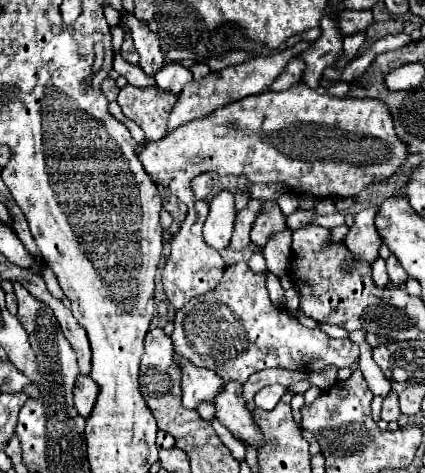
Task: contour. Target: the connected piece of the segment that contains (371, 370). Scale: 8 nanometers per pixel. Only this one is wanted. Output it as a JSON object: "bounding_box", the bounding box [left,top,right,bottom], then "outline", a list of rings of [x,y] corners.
{"bounding_box":[350,330,390,396],"outline":[[[358,330],[350,334],[350,340],[356,342],[360,346],[360,358],[358,358],[358,366],[370,386],[370,390],[378,396],[386,396],[390,392],[390,382],[386,380],[386,376],[382,374],[382,370],[378,368],[378,364],[372,360],[372,348],[366,342],[366,330]]]}

